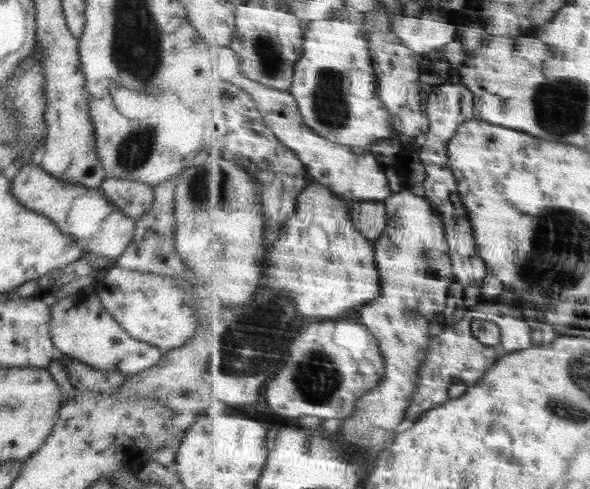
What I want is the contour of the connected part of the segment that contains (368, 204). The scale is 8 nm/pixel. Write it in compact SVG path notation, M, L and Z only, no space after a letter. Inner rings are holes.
M355 201L354 223L359 232L377 241L388 227L388 206L386 201Z

